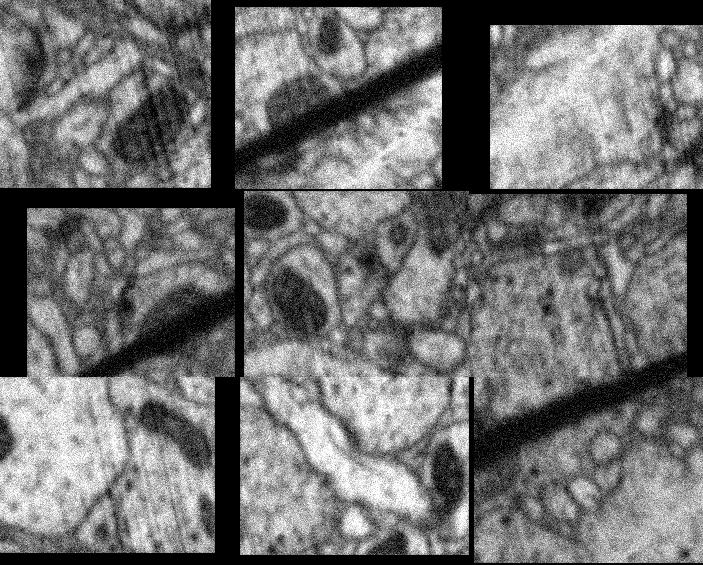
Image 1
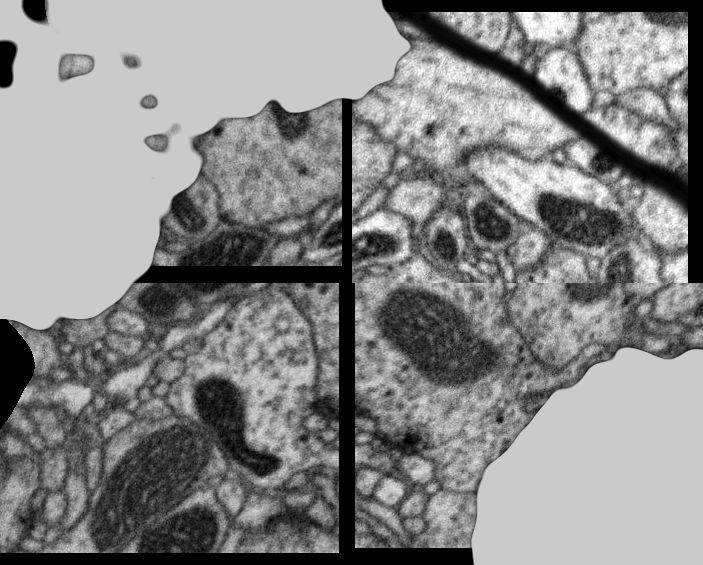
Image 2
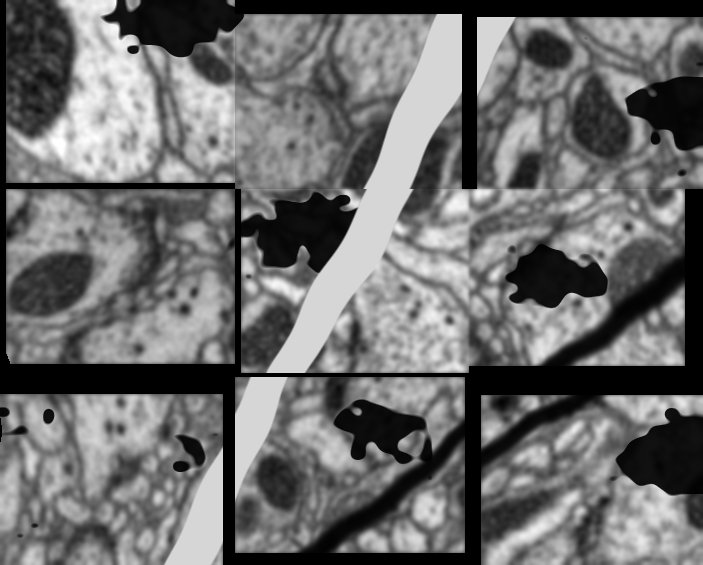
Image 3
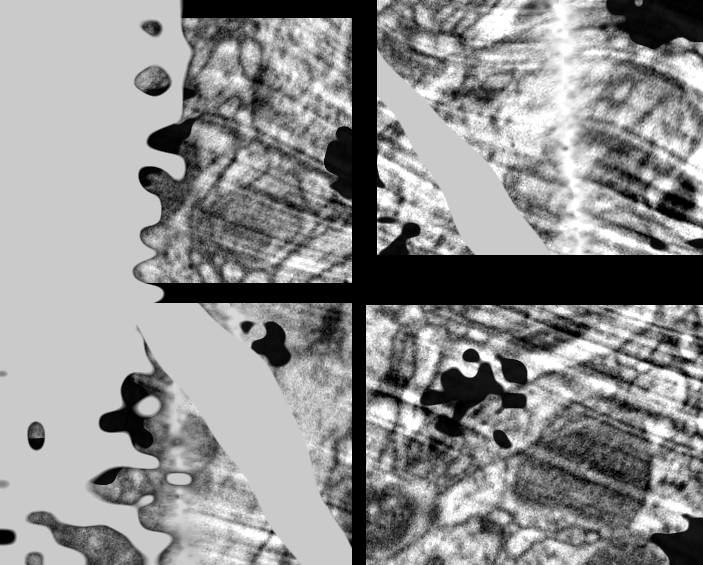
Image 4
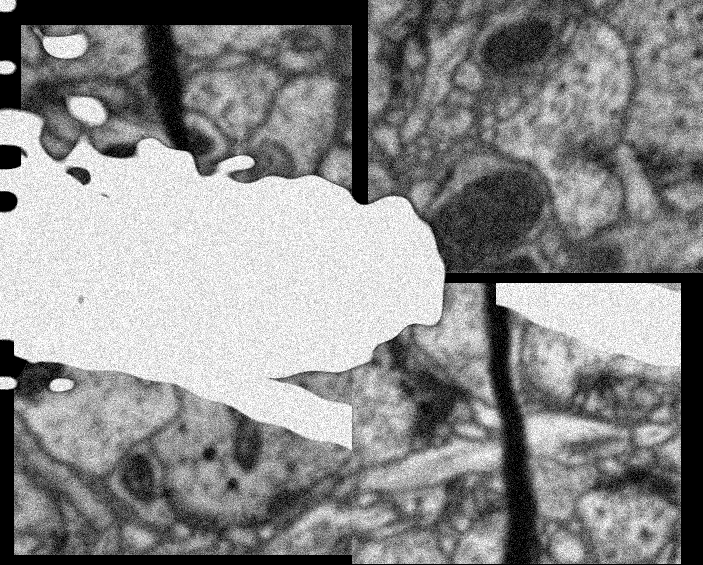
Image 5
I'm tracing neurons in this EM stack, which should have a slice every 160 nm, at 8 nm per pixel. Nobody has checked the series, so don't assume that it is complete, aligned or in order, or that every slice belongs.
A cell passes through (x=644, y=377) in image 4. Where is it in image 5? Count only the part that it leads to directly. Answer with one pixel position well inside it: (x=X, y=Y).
(x=563, y=547)

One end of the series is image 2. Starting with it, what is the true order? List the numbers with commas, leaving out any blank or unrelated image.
2, 5, 1, 3, 4

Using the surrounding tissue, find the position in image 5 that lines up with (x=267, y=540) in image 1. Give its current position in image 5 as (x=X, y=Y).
(x=277, y=459)

